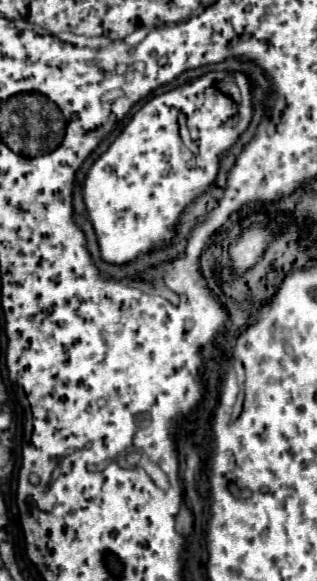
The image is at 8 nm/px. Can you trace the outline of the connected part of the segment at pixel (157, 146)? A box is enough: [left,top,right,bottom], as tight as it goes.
[84,73,244,263]

